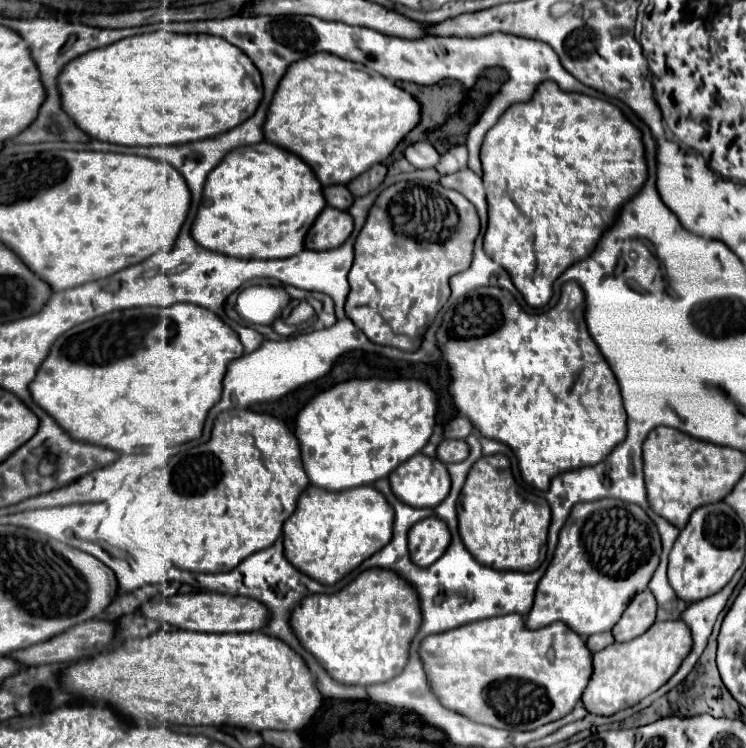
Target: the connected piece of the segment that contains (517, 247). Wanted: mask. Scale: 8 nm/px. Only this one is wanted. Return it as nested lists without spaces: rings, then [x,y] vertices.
[[[542,81],[532,99],[510,105],[486,133],[482,149],[482,179],[488,201],[486,255],[510,273],[514,287],[530,307],[542,307],[552,297],[552,283],[576,261],[590,255],[602,231],[618,209],[634,197],[646,181],[646,161],[640,131],[622,111],[602,99],[562,91],[554,81]]]

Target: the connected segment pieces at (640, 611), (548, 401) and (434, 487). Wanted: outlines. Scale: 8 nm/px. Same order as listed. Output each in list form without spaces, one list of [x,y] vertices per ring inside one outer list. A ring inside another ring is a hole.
[[[644,589],[638,595],[634,595],[620,621],[612,627],[614,641],[630,641],[642,635],[654,623],[654,617],[656,617],[656,599],[652,597],[652,593],[648,593],[648,589]]]
[[[568,281],[568,283],[562,285],[562,293],[560,293],[558,303],[550,311],[546,311],[542,315],[530,315],[530,313],[522,311],[522,307],[516,303],[516,299],[506,289],[500,289],[500,287],[478,287],[478,289],[470,291],[466,297],[462,297],[456,303],[456,307],[452,307],[452,309],[448,309],[444,313],[442,325],[436,331],[436,347],[442,351],[442,359],[448,365],[448,373],[450,373],[448,393],[452,397],[454,407],[458,409],[458,413],[464,415],[466,419],[470,419],[474,431],[480,437],[494,439],[494,441],[500,441],[500,443],[508,445],[514,451],[516,459],[518,459],[518,469],[522,473],[522,479],[528,485],[534,485],[540,491],[546,491],[548,485],[550,485],[550,479],[560,475],[560,473],[564,473],[564,471],[570,471],[570,469],[576,469],[576,467],[586,467],[586,465],[596,465],[596,463],[604,461],[604,457],[620,441],[624,441],[624,437],[626,437],[626,411],[622,407],[620,387],[618,387],[618,381],[616,381],[612,369],[608,367],[606,359],[602,357],[598,345],[592,341],[592,337],[590,337],[590,333],[586,329],[586,323],[584,323],[584,293],[574,281]]]
[[[418,453],[390,473],[392,493],[412,507],[436,507],[450,489],[450,477],[438,459]]]

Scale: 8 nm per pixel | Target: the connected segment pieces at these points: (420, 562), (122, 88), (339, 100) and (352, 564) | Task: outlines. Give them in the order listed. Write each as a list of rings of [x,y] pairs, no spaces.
[[[426,517],[408,531],[408,553],[418,567],[430,567],[446,551],[448,543],[448,527],[438,517]]]
[[[154,31],[120,39],[108,47],[88,51],[64,65],[58,75],[62,109],[90,139],[116,145],[178,145],[208,139],[246,121],[260,103],[260,73],[222,37],[180,35]]]
[[[314,53],[310,57],[292,63],[286,69],[282,81],[278,83],[272,95],[262,131],[268,143],[276,143],[278,147],[292,151],[306,165],[310,165],[316,179],[326,187],[326,185],[346,185],[348,181],[352,181],[352,177],[364,173],[364,169],[370,169],[372,165],[384,161],[394,151],[394,147],[404,139],[404,135],[412,127],[416,127],[418,121],[420,107],[414,101],[414,97],[396,87],[380,73],[330,53]]]
[[[308,485],[298,499],[296,511],[286,519],[282,527],[284,555],[304,575],[316,579],[322,585],[334,585],[392,539],[392,521],[394,521],[394,509],[388,505],[384,495],[376,491],[372,485],[348,489],[344,493],[328,493],[326,489]]]

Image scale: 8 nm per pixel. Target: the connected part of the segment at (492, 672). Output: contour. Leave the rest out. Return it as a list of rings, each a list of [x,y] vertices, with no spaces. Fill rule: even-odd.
[[[522,615],[490,617],[422,639],[418,655],[438,701],[484,725],[532,731],[568,715],[592,675],[584,639],[564,623],[528,631]]]

